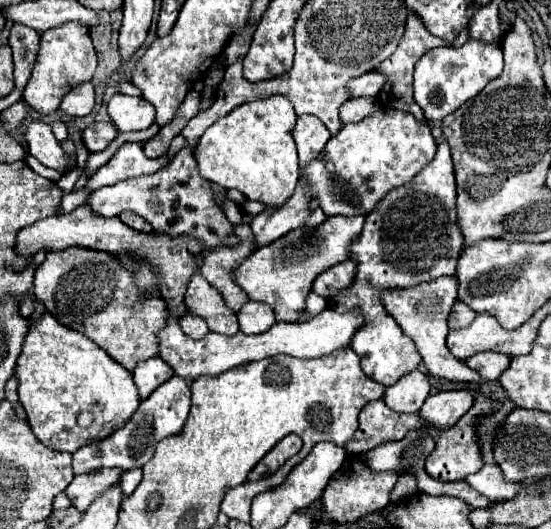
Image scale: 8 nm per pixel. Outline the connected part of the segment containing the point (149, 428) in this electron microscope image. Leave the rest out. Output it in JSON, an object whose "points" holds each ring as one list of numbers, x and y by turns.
{"points":[[173,374,147,400,141,400,137,412,121,430,117,430,113,436,97,442,97,444,89,444,85,448,79,448,73,454,73,464,71,464,73,472,85,474,85,472,93,472,99,468,113,468,113,466,121,468,121,470,141,468,153,456,153,450,155,450,153,446,159,440,175,434,175,432,181,432,185,418,189,414,189,404,191,404,189,384,181,376]]}

